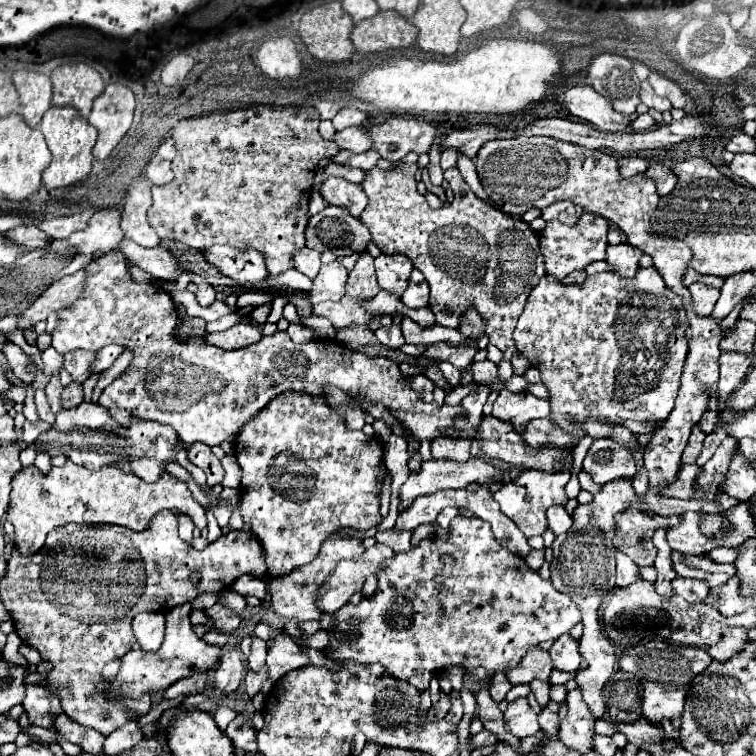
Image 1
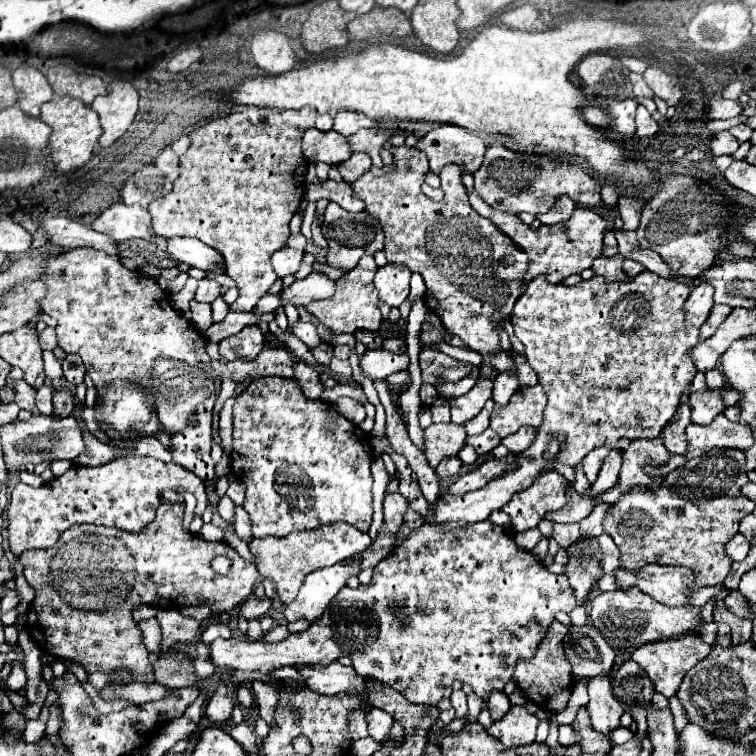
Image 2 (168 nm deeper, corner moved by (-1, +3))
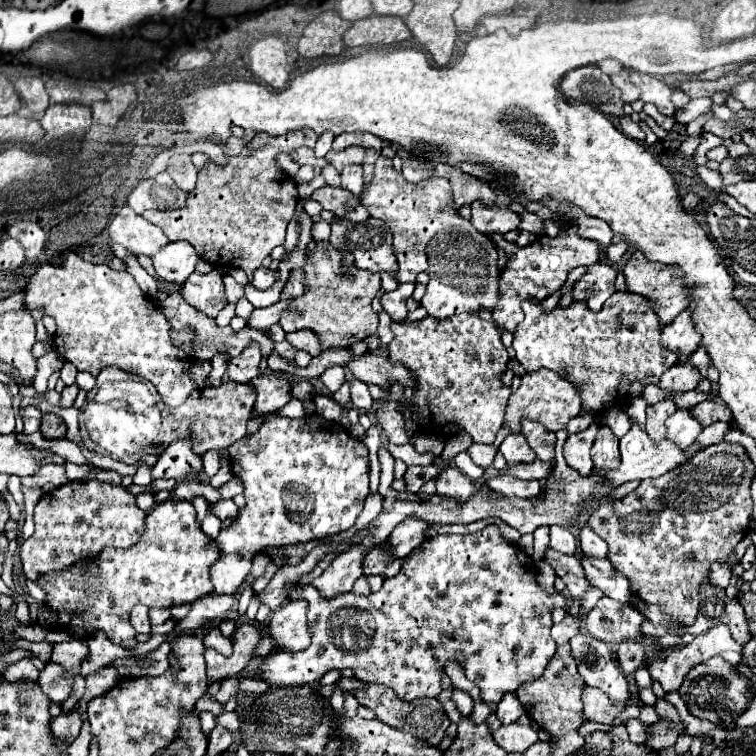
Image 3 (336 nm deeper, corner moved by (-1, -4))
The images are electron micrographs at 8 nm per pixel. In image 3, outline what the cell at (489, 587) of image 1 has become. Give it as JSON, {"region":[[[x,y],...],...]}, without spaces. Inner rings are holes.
{"region":[[[489,525],[489,527],[485,527],[485,529],[477,531],[477,533],[469,533],[469,535],[435,535],[431,539],[423,541],[421,547],[417,547],[417,551],[411,551],[411,555],[407,555],[403,559],[401,571],[395,577],[385,579],[385,583],[383,583],[379,593],[371,593],[367,597],[359,597],[355,593],[345,593],[345,595],[339,595],[337,599],[321,599],[317,595],[317,591],[313,591],[313,587],[309,587],[309,585],[303,587],[302,584],[297,584],[289,589],[288,599],[305,599],[309,603],[307,619],[309,632],[312,637],[311,645],[307,649],[303,649],[303,651],[297,651],[297,653],[277,651],[277,653],[271,653],[267,657],[259,657],[259,661],[261,661],[259,663],[259,671],[261,671],[265,681],[269,681],[269,683],[273,683],[277,687],[279,685],[281,687],[291,687],[291,685],[297,685],[297,683],[315,683],[331,669],[353,669],[357,679],[361,679],[365,683],[377,683],[377,685],[391,687],[397,695],[401,695],[401,699],[413,701],[417,697],[439,697],[439,693],[441,693],[441,669],[443,669],[443,665],[447,661],[457,661],[465,669],[465,675],[481,689],[481,699],[485,703],[489,703],[491,707],[495,707],[507,691],[517,691],[523,683],[531,683],[531,681],[535,681],[537,677],[543,675],[549,659],[555,655],[555,643],[553,643],[553,639],[549,635],[549,629],[553,625],[551,611],[555,607],[565,607],[565,597],[561,593],[553,593],[553,595],[543,593],[543,589],[535,581],[535,567],[533,567],[531,557],[527,553],[519,551],[515,545],[507,543],[501,537],[497,525]]]}

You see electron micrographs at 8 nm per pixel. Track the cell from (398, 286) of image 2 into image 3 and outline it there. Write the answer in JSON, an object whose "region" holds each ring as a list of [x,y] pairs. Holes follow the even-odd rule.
{"region":[[[401,283],[395,291],[383,295],[381,305],[383,305],[383,309],[391,315],[393,321],[403,321],[403,319],[407,317],[405,301],[413,295],[413,289],[415,289],[413,283]]]}

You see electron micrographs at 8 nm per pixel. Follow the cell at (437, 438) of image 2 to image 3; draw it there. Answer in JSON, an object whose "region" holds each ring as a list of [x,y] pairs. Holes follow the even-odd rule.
{"region":[[[473,443],[473,445],[469,447],[471,459],[473,459],[479,467],[483,467],[483,469],[487,469],[487,467],[493,465],[493,459],[495,459],[497,451],[499,451],[499,449],[493,447],[493,445],[477,445],[477,443]]]}

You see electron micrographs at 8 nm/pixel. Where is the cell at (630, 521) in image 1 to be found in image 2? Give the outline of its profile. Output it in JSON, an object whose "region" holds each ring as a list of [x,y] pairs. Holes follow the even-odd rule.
{"region":[[[733,448],[713,450],[669,472],[657,492],[637,490],[621,496],[603,520],[603,528],[621,550],[623,568],[643,568],[647,564],[691,568],[695,572],[693,592],[699,586],[721,584],[733,562],[725,554],[725,544],[737,532],[745,514],[755,508],[741,494],[745,482],[745,454]]]}

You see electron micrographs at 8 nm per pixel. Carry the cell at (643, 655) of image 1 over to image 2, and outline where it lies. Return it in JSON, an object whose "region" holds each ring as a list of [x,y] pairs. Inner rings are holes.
{"region":[[[683,636],[677,640],[659,640],[653,644],[645,644],[641,648],[637,648],[631,656],[631,660],[635,660],[651,678],[655,692],[663,694],[665,698],[671,698],[677,694],[679,684],[683,680],[683,676],[699,662],[703,660],[707,654],[711,652],[711,646],[705,644],[699,636]]]}

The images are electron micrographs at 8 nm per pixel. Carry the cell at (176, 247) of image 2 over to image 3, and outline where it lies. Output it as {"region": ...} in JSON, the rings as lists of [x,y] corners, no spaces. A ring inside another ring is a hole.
{"region":[[[175,241],[167,243],[155,255],[151,255],[151,259],[159,279],[167,283],[185,283],[185,279],[195,271],[199,255],[189,243]]]}

